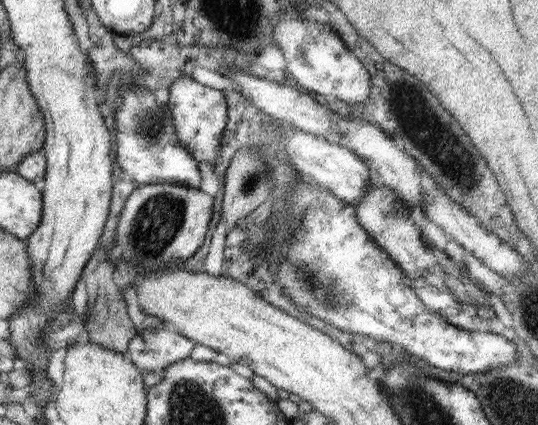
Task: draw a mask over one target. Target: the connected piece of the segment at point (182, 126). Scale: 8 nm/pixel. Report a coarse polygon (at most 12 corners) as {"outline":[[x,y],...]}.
{"outline":[[181,75],[167,102],[180,144],[214,166],[228,122],[222,90]]}

